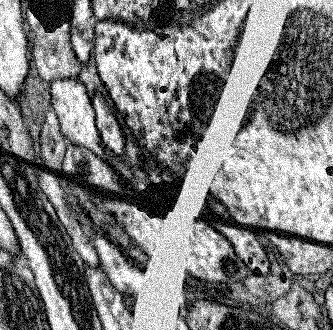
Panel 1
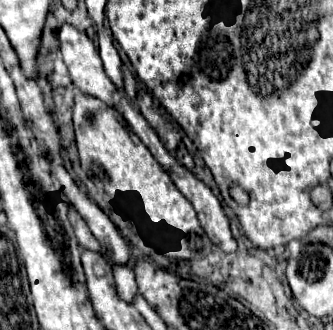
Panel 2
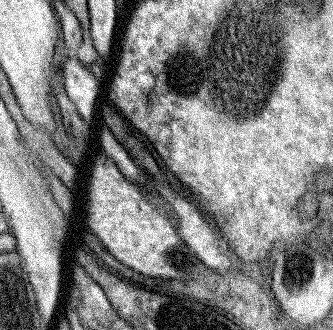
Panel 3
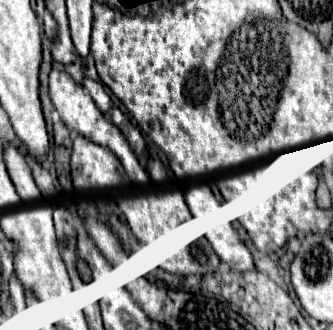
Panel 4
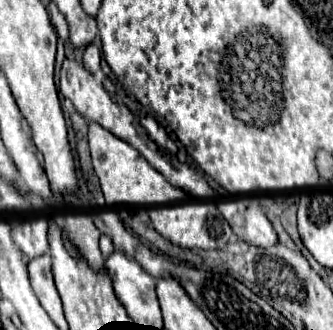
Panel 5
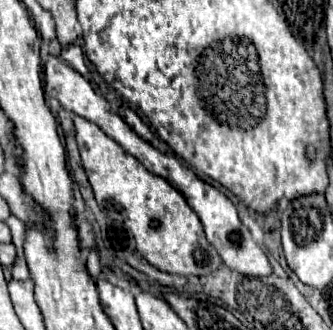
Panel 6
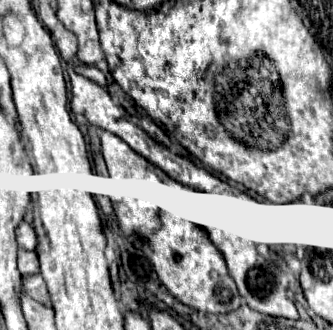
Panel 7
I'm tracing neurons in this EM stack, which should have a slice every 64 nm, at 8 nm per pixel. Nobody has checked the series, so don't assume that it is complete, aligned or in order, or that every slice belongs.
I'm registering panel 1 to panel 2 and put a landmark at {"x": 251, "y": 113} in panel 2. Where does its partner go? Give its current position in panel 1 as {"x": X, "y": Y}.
{"x": 281, "y": 162}

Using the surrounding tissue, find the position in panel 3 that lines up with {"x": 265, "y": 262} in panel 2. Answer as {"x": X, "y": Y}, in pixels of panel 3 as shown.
{"x": 251, "y": 278}

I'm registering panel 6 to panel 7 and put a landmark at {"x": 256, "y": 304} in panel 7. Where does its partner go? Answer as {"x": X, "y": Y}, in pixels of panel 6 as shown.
{"x": 237, "y": 264}

